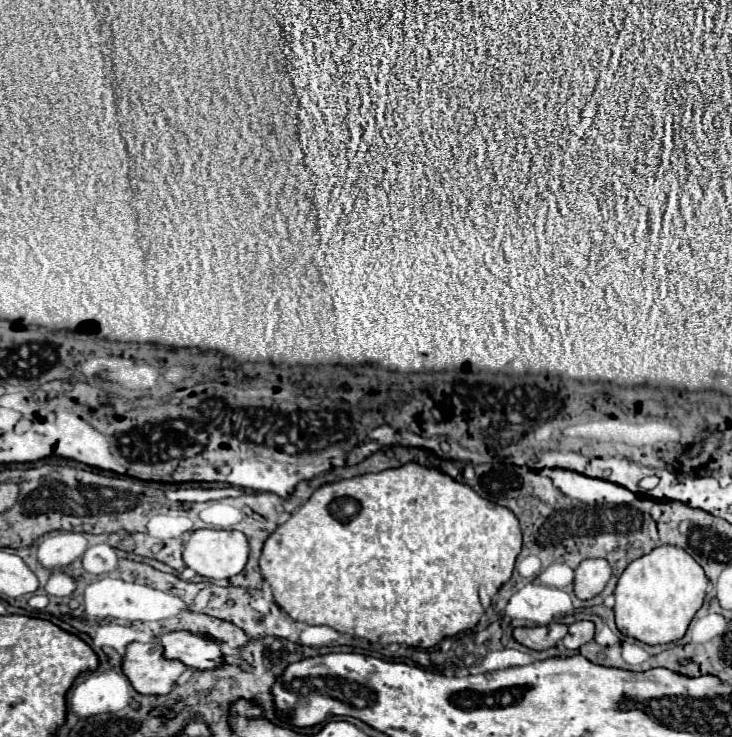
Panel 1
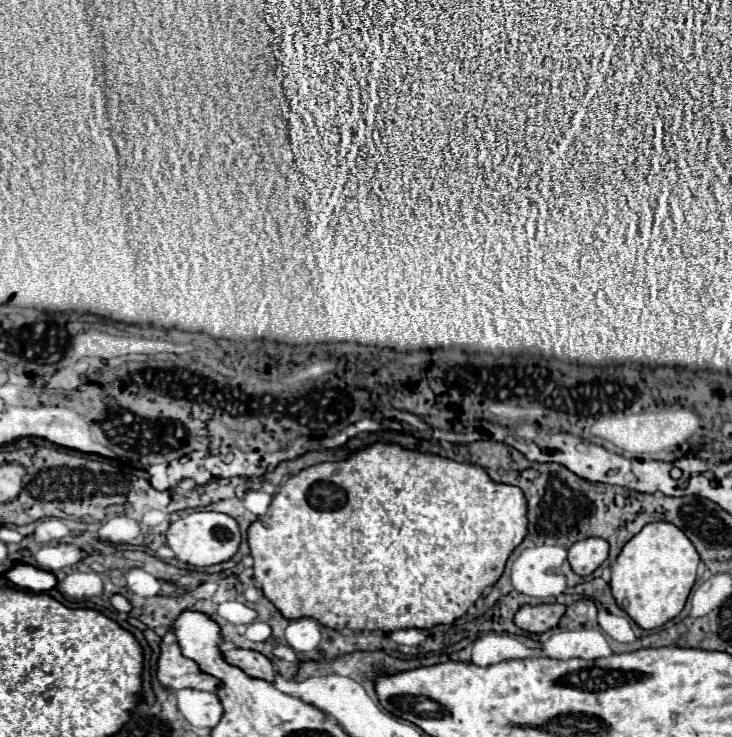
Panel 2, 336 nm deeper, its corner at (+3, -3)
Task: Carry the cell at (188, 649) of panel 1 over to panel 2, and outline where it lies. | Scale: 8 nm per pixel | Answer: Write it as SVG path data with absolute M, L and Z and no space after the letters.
M234 648L228 652L222 652L224 660L240 670L244 670L248 676L252 678L260 678L266 682L274 680L274 666L270 664L270 660L266 656L262 656L260 652L254 650L242 650L242 648Z

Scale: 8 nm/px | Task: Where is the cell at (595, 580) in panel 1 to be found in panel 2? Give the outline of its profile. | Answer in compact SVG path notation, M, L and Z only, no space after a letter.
M586 538L576 542L568 550L568 562L572 570L586 578L608 558L608 542L602 538Z

